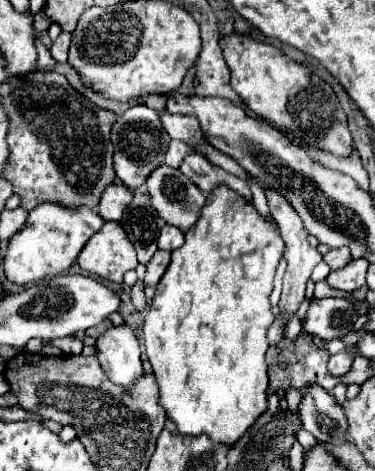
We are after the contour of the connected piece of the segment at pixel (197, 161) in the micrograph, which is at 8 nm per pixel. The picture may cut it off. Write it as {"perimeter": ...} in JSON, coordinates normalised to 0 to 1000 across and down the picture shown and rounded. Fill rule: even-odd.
{"perimeter":[[[501,329],[485,342],[480,363],[544,410],[565,410],[581,393],[603,393],[619,406],[629,406],[640,418],[651,418],[661,431],[672,431],[672,406],[667,406],[661,389],[635,380],[629,372],[576,355],[544,329]]]}

